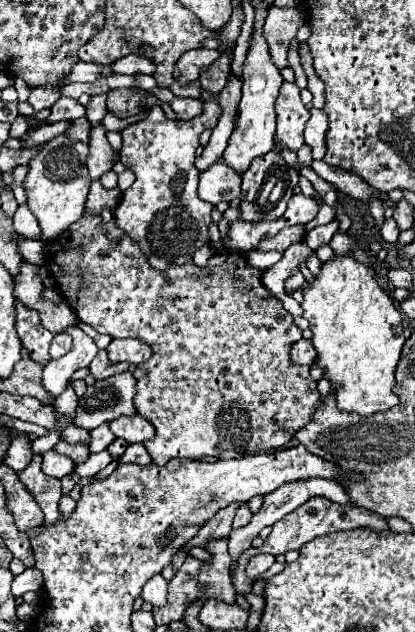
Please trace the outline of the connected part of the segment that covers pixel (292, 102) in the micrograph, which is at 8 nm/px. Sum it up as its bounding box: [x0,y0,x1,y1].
[276,82,310,150]

